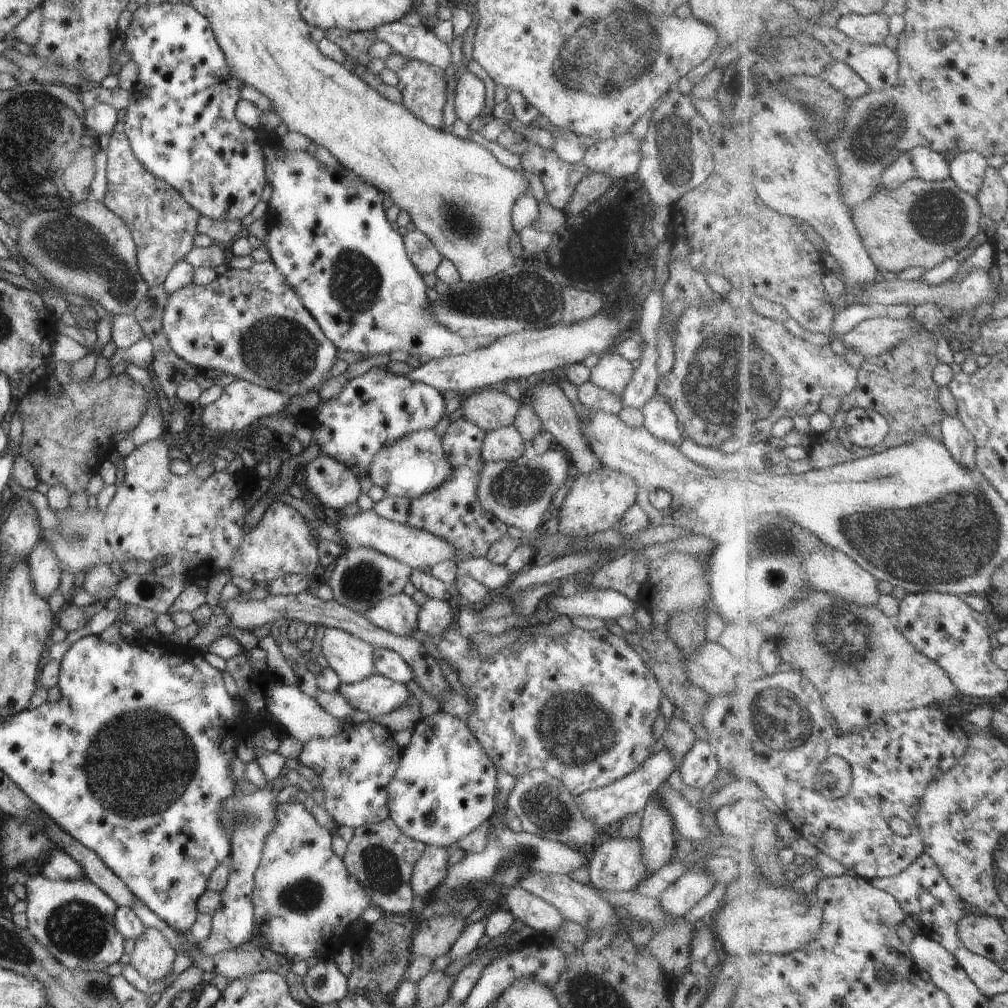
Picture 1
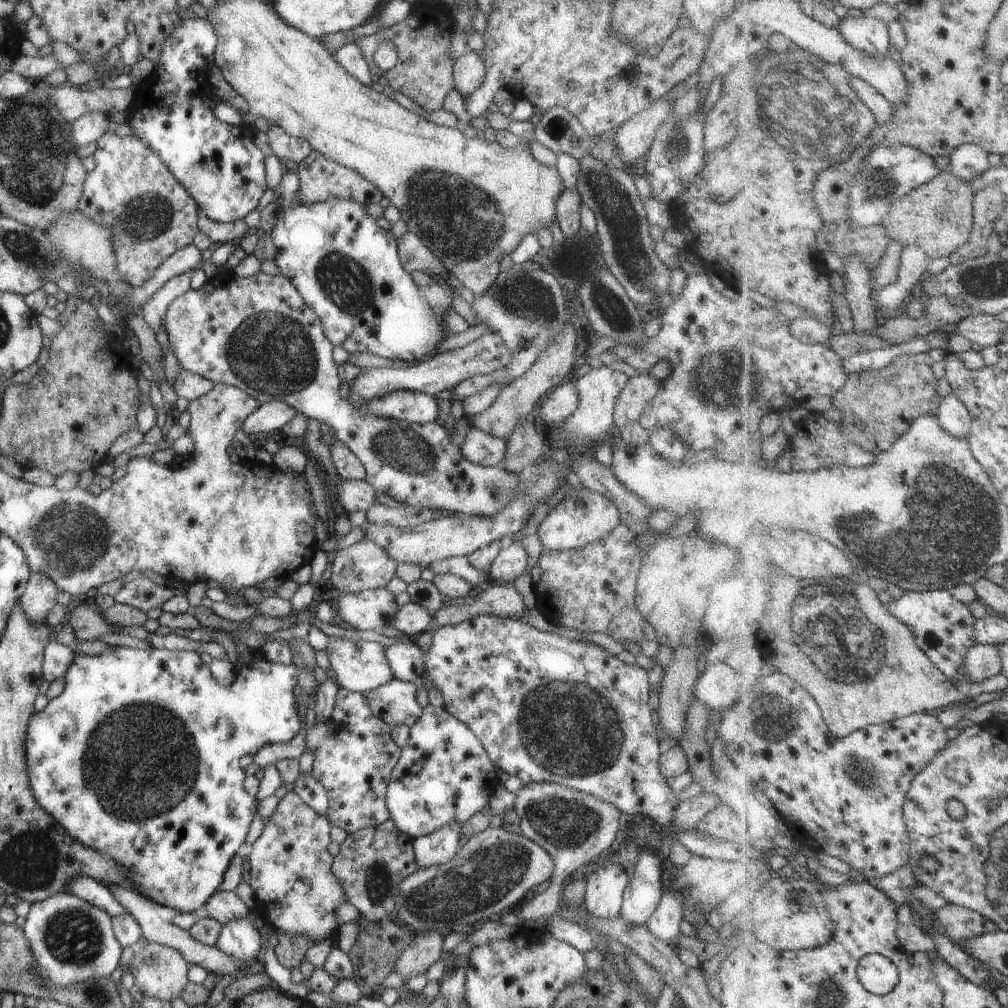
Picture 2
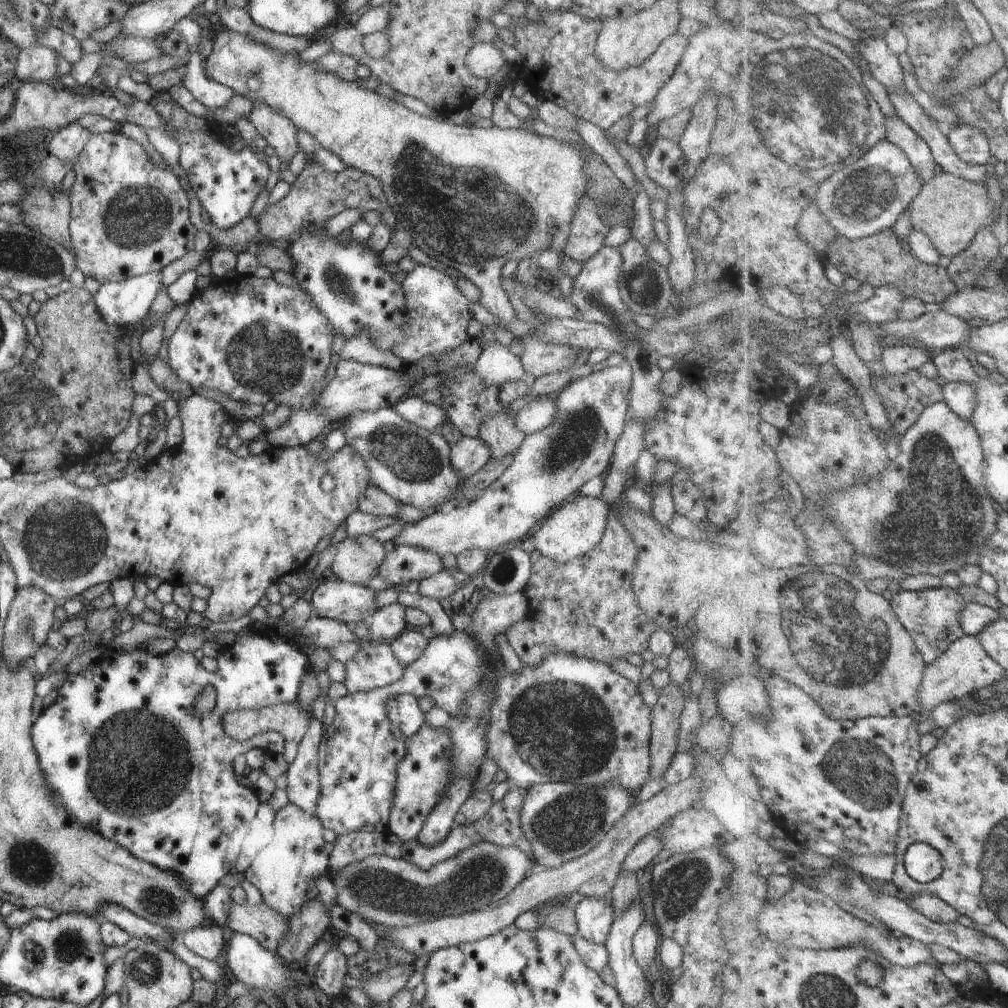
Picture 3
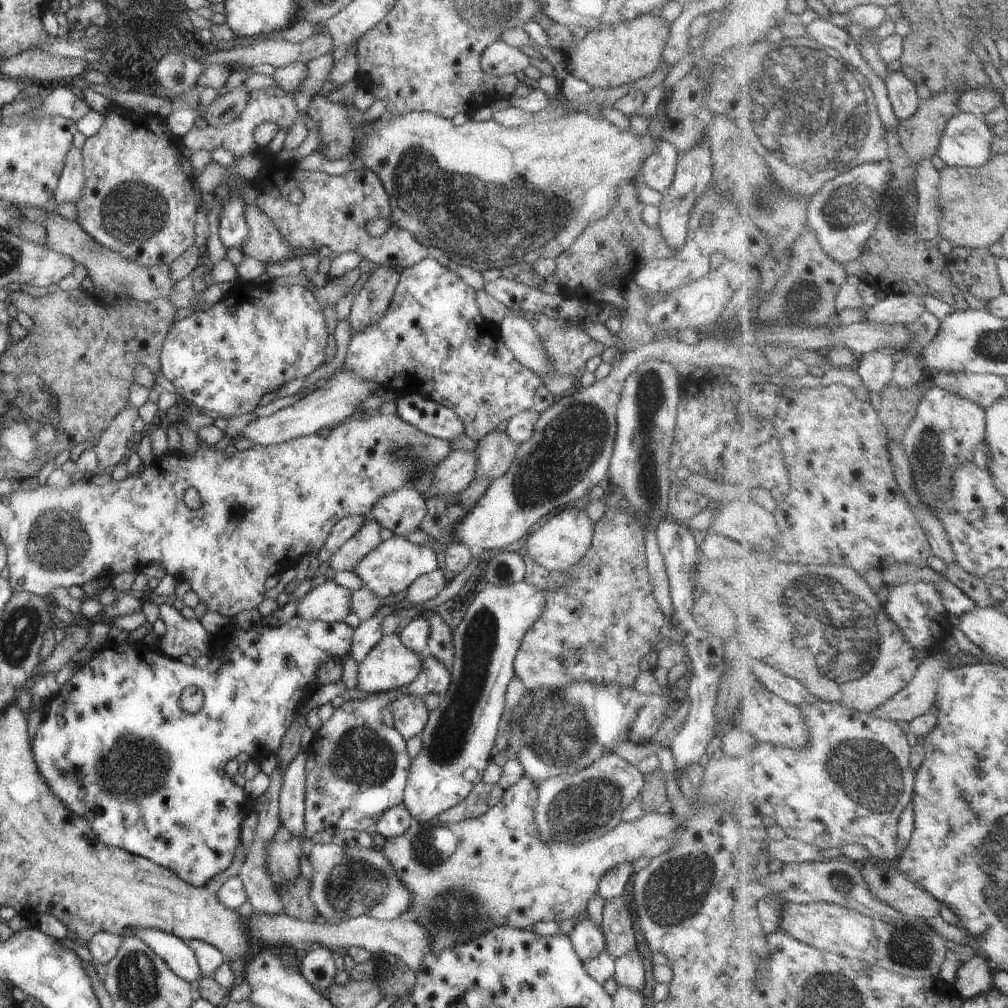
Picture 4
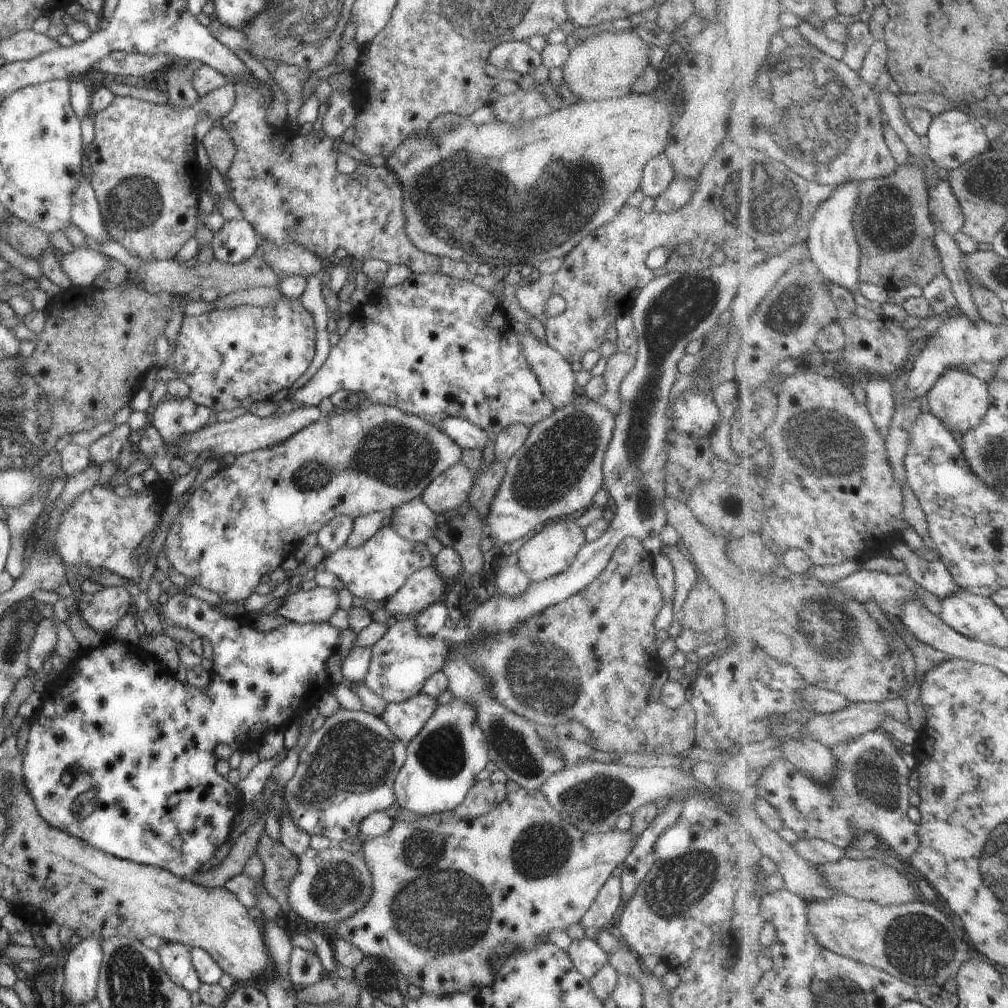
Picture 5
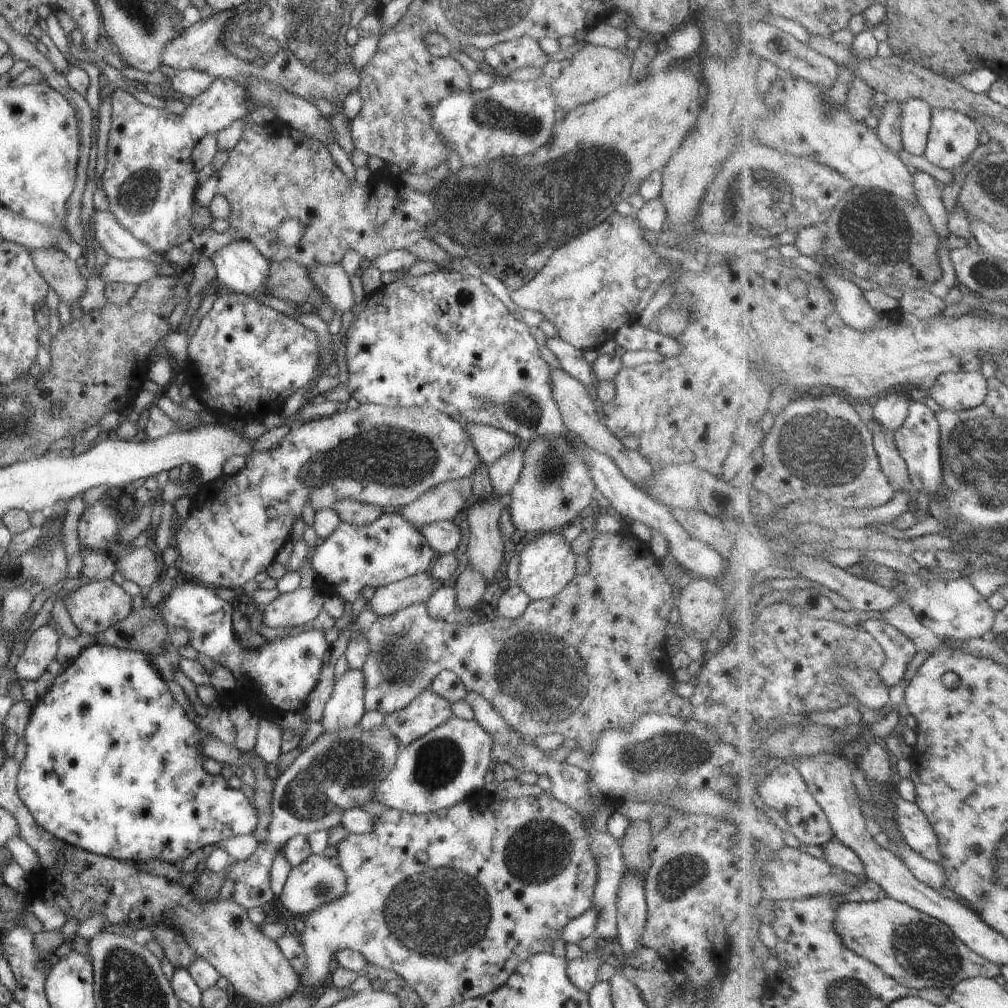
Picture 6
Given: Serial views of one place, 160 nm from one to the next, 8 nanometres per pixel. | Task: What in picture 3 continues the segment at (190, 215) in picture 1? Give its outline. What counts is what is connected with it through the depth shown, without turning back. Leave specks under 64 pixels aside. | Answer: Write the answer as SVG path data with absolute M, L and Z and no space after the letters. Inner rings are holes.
M117 129L111 132L103 132L102 134L92 134L85 142L81 153L77 156L72 170L75 173L75 182L71 184L71 188L68 191L70 206L69 235L71 236L71 245L75 248L76 269L81 270L85 277L89 276L98 283L104 284L105 282L126 280L127 278L149 272L160 272L167 264L177 260L177 258L181 258L185 252L195 248L194 235L196 234L196 229L190 222L188 198L184 191L183 182L179 180L179 177L174 172L167 169L163 170L155 166L155 164L151 164L147 154L145 154L145 150L135 140L127 138Z

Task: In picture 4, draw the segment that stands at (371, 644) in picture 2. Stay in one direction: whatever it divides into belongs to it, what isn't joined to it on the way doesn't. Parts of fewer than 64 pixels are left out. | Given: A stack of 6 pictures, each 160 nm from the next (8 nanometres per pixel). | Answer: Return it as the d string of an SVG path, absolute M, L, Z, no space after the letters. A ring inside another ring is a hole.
M397 632L383 635L375 646L358 662L358 675L354 688L366 692L368 695L396 689L411 682L422 669L423 655L417 654L401 642Z

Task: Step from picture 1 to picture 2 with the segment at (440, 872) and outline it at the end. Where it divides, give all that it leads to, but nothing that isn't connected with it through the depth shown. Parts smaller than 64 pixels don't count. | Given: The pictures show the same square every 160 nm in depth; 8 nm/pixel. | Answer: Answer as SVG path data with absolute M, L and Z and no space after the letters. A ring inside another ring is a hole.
M457 823L443 825L429 834L412 839L416 868L424 869L431 865L442 865L451 860L457 852L457 844L460 840L460 827Z

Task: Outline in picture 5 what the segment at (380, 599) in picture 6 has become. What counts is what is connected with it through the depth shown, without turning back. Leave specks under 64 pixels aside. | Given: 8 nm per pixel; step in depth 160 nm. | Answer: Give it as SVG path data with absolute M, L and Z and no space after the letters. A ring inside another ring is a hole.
M434 565L423 567L410 574L399 587L397 592L394 592L386 601L384 601L383 608L396 617L413 616L420 613L426 606L431 603L437 603L443 599L444 595L444 580L438 575Z

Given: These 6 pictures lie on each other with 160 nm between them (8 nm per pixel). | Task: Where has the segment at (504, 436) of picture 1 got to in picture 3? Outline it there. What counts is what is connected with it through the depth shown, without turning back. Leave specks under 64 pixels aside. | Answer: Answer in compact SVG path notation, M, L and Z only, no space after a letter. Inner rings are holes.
M463 437L450 448L451 470L464 481L478 472L489 460L489 448L478 437Z

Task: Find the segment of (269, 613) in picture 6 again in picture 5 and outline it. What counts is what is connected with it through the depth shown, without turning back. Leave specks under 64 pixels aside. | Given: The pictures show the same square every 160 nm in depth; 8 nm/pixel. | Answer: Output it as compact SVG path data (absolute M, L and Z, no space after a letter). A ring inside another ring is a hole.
M316 585L310 590L287 593L275 612L288 622L307 624L327 621L337 608L337 591Z

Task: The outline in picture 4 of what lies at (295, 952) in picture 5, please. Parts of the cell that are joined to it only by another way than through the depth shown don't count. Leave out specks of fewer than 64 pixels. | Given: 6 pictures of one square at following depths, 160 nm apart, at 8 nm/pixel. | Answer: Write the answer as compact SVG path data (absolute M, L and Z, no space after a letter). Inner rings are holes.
M310 947L300 953L298 970L304 980L319 992L325 992L334 984L336 969L332 950L326 947Z

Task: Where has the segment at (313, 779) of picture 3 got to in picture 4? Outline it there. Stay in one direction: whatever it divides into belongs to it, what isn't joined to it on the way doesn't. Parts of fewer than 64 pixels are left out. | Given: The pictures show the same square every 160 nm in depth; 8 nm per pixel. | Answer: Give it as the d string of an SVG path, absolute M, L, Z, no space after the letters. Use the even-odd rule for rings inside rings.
M299 751L284 768L283 784L278 796L279 824L296 835L309 839L304 829L304 762L306 752Z

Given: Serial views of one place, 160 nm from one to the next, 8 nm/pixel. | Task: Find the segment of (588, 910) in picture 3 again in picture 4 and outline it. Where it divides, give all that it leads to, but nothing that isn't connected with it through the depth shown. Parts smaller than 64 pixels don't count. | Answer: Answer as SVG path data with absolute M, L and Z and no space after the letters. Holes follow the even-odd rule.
M583 914L576 919L574 927L567 935L582 962L596 957L605 949L603 933L592 920Z

